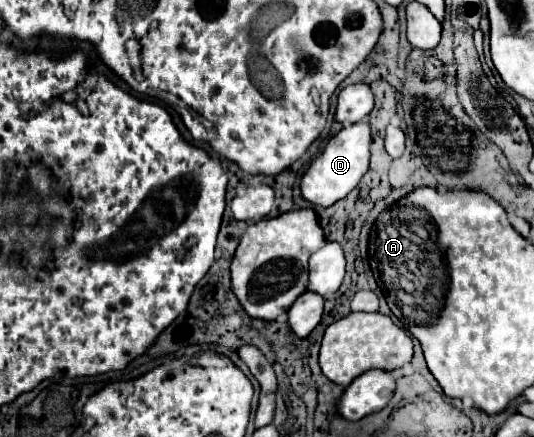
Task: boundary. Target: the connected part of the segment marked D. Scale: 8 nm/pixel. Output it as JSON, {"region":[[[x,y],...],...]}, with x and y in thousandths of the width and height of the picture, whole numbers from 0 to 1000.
{"region":[[[672,277],[661,286],[642,291],[609,336],[609,346],[582,373],[575,396],[564,410],[564,442],[567,451],[586,469],[616,474],[627,460],[642,455],[650,442],[657,442],[676,405],[691,391],[691,364],[695,364],[695,286],[691,277]]]}

